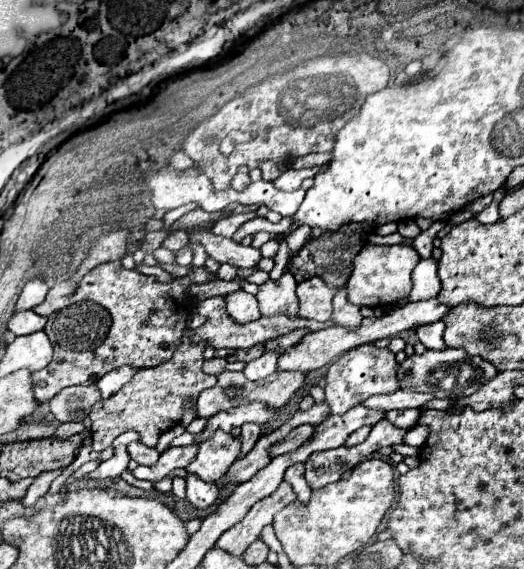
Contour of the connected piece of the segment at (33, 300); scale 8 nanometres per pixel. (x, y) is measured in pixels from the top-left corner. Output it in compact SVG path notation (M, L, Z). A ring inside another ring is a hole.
M30 279L18 297L16 311L28 311L38 307L44 301L46 293L48 293L48 285L42 279Z

